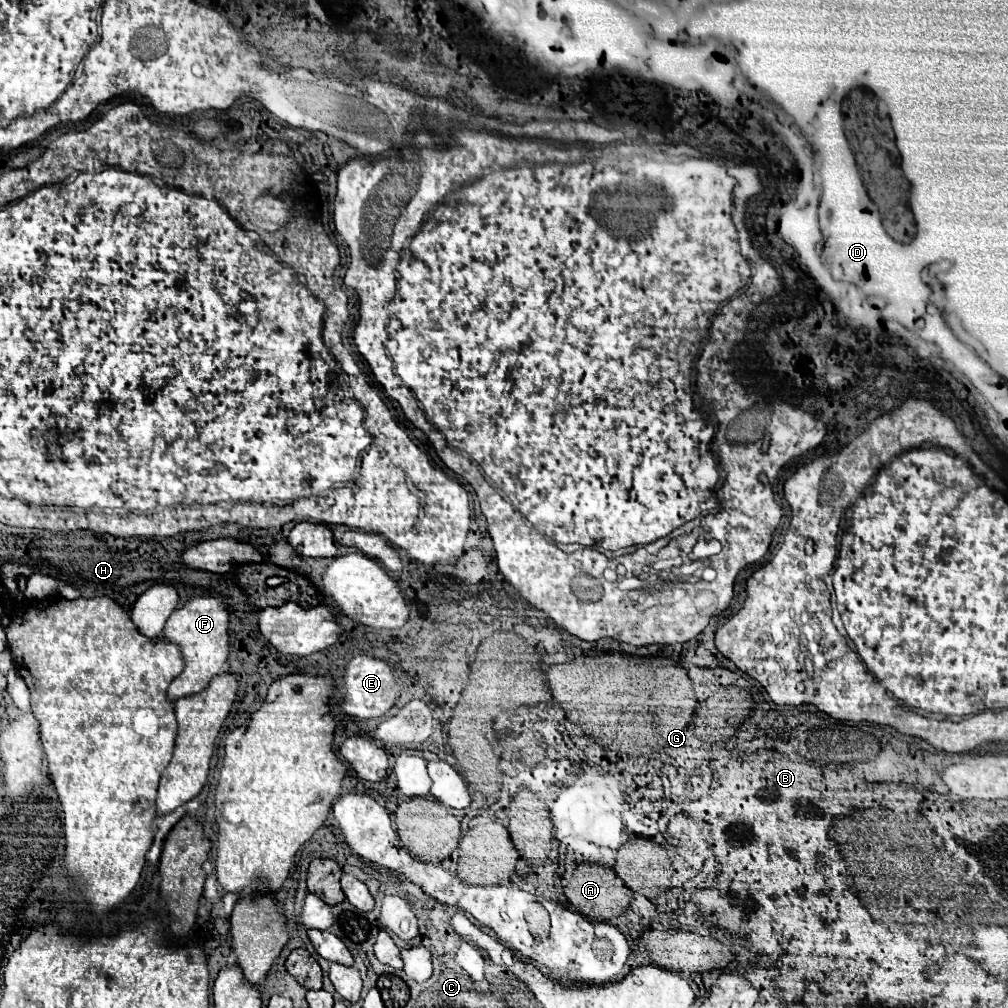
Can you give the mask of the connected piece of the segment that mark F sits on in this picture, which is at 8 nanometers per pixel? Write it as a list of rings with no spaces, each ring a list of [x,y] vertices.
[[[198,597],[188,601],[184,607],[176,609],[170,619],[166,621],[162,637],[174,645],[180,647],[184,657],[184,669],[182,673],[170,683],[168,689],[168,701],[176,703],[182,697],[190,697],[200,693],[210,679],[220,671],[224,661],[228,659],[228,611],[226,605],[216,601],[214,597]]]

